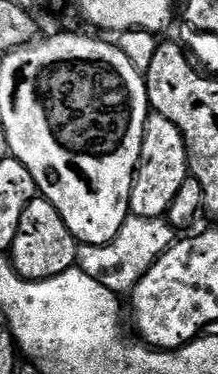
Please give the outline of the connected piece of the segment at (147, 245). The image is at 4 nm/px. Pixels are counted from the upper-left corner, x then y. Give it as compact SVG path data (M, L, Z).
M129 217L120 228L120 232L106 246L79 245L77 265L100 280L104 288L119 296L126 296L133 291L137 282L148 272L150 266L168 252L176 241L176 231L166 218Z

